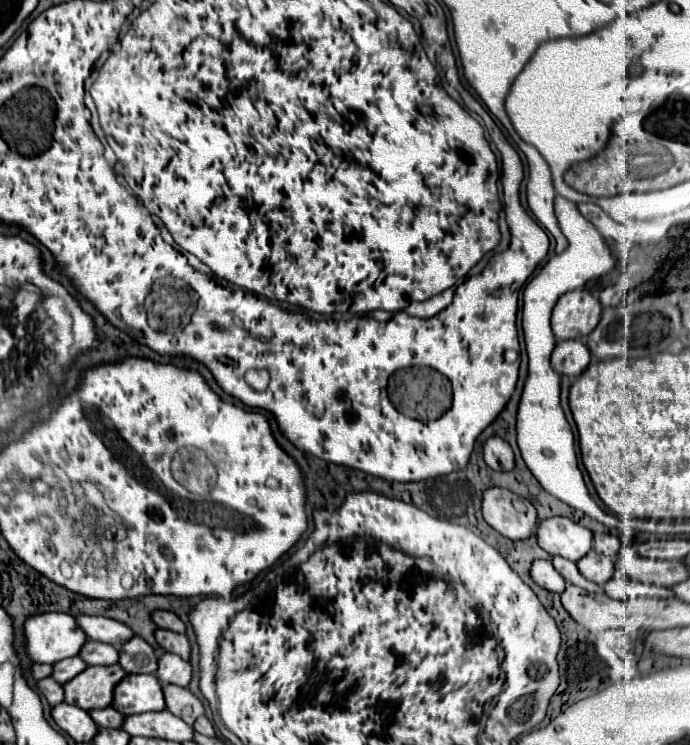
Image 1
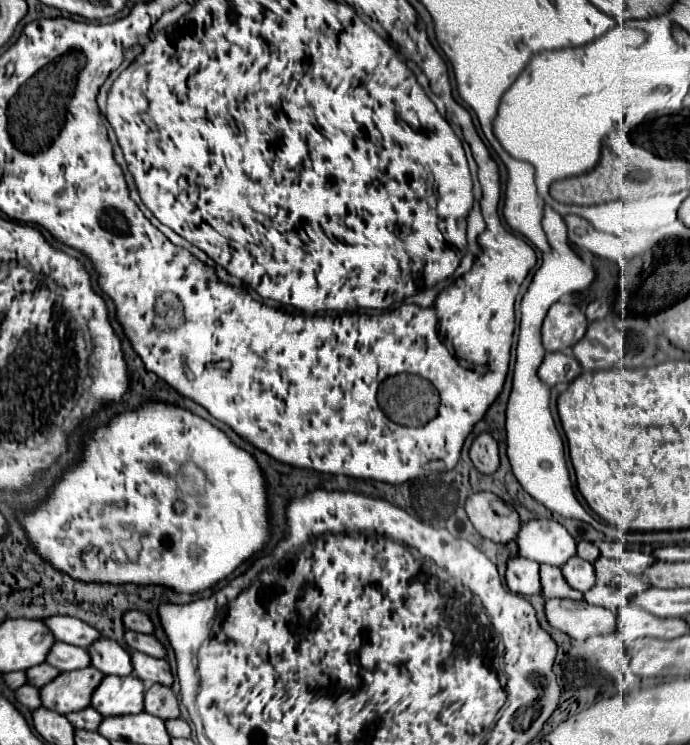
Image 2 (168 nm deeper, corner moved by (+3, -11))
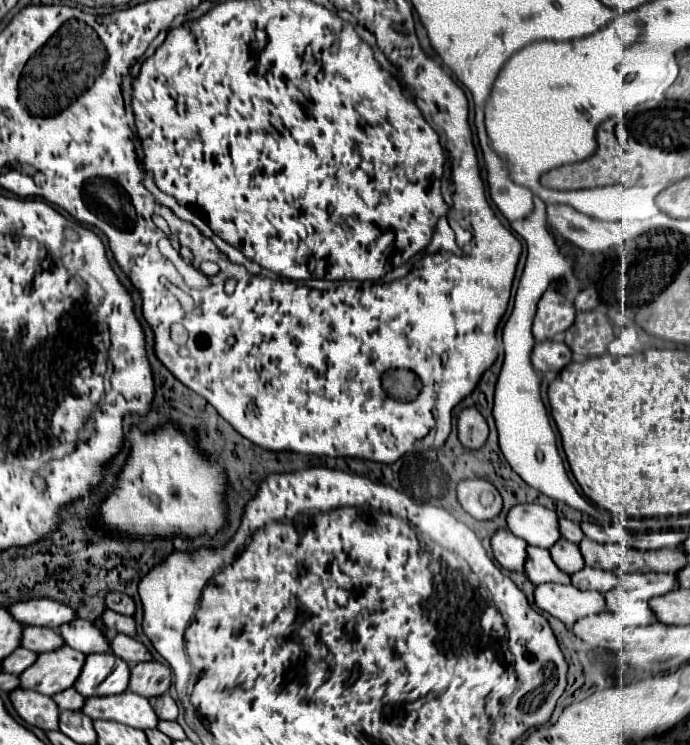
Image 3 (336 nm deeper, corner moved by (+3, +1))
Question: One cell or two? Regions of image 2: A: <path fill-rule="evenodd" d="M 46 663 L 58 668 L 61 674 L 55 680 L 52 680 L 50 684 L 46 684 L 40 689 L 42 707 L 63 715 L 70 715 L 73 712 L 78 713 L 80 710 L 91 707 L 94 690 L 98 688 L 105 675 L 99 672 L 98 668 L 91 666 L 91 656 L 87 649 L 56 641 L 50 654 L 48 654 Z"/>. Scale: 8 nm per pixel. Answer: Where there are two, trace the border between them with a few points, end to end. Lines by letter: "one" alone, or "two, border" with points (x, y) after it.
A: two, border (90, 666), (75, 669), (61, 672)

